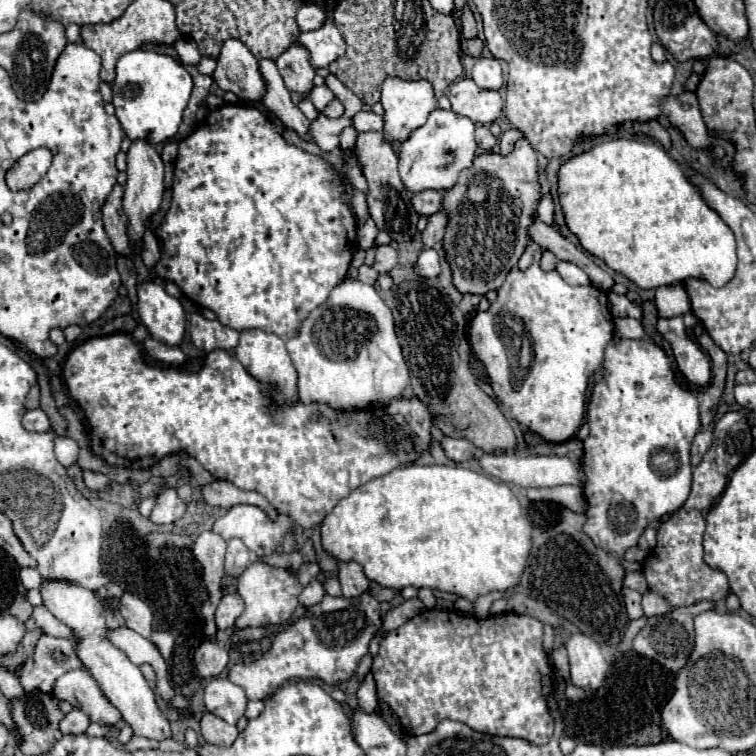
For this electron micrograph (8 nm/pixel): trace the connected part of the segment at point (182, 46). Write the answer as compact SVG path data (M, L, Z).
M182 37L174 44L174 48L181 62L185 65L197 65L201 59L201 54L197 44L186 37Z

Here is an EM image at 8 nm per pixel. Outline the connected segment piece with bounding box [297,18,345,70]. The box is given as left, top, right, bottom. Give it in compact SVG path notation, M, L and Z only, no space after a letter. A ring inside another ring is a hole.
M327 18L319 30L303 32L297 38L297 44L301 44L309 52L309 62L315 70L327 68L331 62L345 54L345 42L339 28L333 24L333 18Z

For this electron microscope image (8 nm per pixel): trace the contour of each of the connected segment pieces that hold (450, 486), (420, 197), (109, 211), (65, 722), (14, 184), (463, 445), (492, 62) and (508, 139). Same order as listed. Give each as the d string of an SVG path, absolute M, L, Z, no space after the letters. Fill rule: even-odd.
M409 464L409 466L401 466L391 470L385 476L379 476L375 480L369 480L367 484L359 486L357 490L353 490L347 498L343 498L331 514L325 516L323 524L321 524L321 538L323 538L323 548L327 552L331 552L335 558L339 560L355 560L363 566L365 576L385 588L393 588L393 590L401 590L405 586L415 586L415 588L431 588L431 590L441 590L441 592L451 592L457 596L463 596L471 602L475 602L479 596L489 594L493 590L499 592L507 592L513 590L519 580L521 574L525 570L527 564L527 556L531 552L533 540L531 540L531 522L527 520L527 516L523 514L523 510L519 508L519 500L515 498L515 494L511 492L511 488L505 482L495 482L493 478L469 470L469 468L461 468L461 466L417 466L417 464Z
M437 190L417 192L417 194L413 194L411 202L419 216L431 216L441 208L441 192L437 192Z
M115 184L113 192L107 196L107 202L101 208L101 214L103 214L105 232L115 248L115 252L129 256L133 250L131 250L129 238L127 238L127 216L123 212L121 200L123 200L123 186Z
M73 708L71 712L65 714L65 718L61 720L61 734L83 734L89 726L89 716L85 716L85 712Z
M35 148L33 152L27 152L5 174L7 186L13 192L29 190L33 184L37 184L37 180L41 180L41 176L45 176L45 172L49 170L51 158L53 158L53 154L47 148Z
M441 438L441 448L445 450L447 458L451 458L453 462L463 462L469 460L475 454L475 446L469 444L465 438Z
M479 58L473 66L471 78L479 88L485 90L499 90L503 84L503 70L497 58Z
M509 128L507 132L503 132L501 138L499 138L501 154L509 154L509 152L513 150L513 144L515 144L519 138L523 138L523 132L517 130L517 128Z

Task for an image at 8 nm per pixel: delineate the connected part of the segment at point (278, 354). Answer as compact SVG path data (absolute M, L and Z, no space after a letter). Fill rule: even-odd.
M243 330L241 340L239 340L237 348L235 348L235 356L239 358L239 362L245 366L245 370L255 380L259 380L259 382L273 388L273 394L271 394L273 404L285 406L285 404L295 402L297 372L295 372L295 366L293 366L289 354L287 354L285 342L277 334L271 334L271 332L265 332L265 330Z

